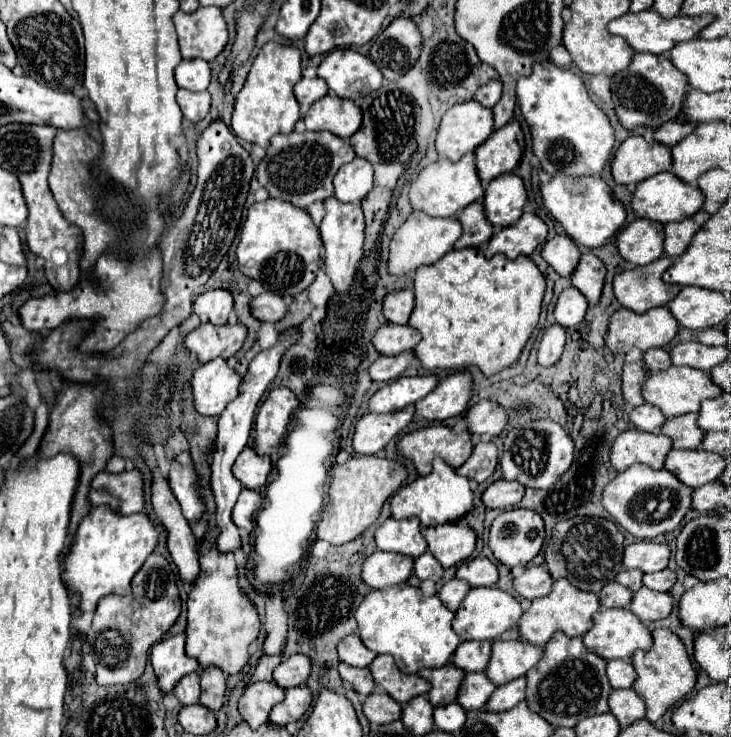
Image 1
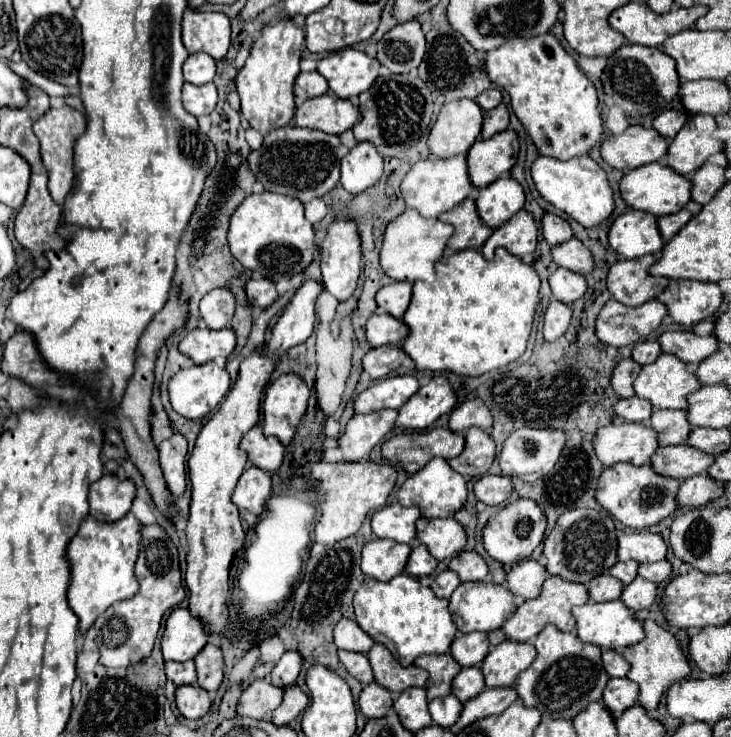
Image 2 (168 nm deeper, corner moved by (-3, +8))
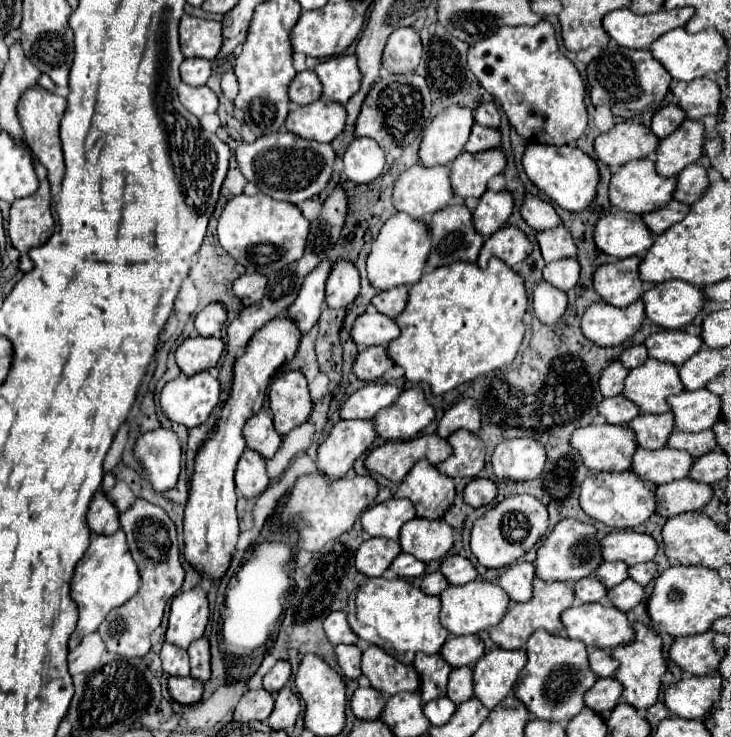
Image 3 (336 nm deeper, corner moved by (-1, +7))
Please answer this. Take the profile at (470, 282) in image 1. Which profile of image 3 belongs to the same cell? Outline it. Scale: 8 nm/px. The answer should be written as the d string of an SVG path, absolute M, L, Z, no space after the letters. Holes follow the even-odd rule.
M492 257L486 269L480 269L476 263L470 263L470 261L454 261L452 265L442 265L442 267L436 267L432 271L424 273L422 281L412 285L412 291L410 291L410 297L408 297L408 305L396 317L396 323L398 323L402 333L400 333L400 337L396 341L392 341L388 345L388 355L394 359L396 365L404 367L408 381L412 381L412 383L426 381L426 383L432 385L434 395L442 395L442 393L446 393L446 391L450 391L450 389L454 389L454 387L458 387L458 385L462 385L462 383L466 383L466 381L470 381L474 377L478 377L478 375L484 375L484 373L488 373L492 369L500 369L500 367L510 365L514 361L514 357L518 353L518 347L522 345L522 339L524 339L524 321L522 321L522 317L524 317L526 309L528 309L528 293L526 293L526 287L524 287L524 279L512 267L508 267L504 261L500 261L498 257Z

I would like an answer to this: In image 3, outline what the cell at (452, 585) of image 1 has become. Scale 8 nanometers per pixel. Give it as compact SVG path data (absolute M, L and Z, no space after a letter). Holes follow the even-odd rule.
M440 571L428 573L428 575L424 577L424 581L422 581L422 591L424 591L426 595L440 595L446 587L448 587L448 581L446 581L446 577L444 577Z

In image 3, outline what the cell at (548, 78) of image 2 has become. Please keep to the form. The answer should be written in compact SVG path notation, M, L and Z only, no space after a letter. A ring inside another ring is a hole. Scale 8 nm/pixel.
M544 19L534 27L512 27L500 29L492 37L472 45L468 49L468 65L480 85L500 101L504 113L508 115L512 127L530 143L546 143L546 145L576 145L576 141L584 135L588 127L588 111L584 105L586 85L580 71L574 63L564 57L556 43L554 27Z

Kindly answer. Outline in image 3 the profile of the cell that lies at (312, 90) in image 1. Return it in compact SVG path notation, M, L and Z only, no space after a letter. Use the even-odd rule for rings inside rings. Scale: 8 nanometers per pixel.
M306 69L306 71L302 71L302 73L298 73L294 77L294 81L290 83L288 95L290 95L290 101L294 101L296 105L312 103L312 101L316 101L316 99L322 97L320 79L316 77L314 71Z

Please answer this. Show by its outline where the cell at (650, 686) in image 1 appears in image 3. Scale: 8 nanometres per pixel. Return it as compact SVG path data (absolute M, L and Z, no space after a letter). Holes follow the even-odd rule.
M634 623L634 631L636 631L634 641L628 643L628 645L616 647L612 651L612 657L620 661L620 667L616 671L616 679L624 685L622 697L630 705L634 705L636 709L648 709L658 699L662 675L668 671L668 663L666 663L666 657L662 653L662 637L658 633L654 633L644 623Z

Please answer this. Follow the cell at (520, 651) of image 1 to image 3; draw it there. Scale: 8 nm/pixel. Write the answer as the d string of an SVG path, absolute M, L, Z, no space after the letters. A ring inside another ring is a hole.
M524 649L494 651L482 655L474 667L474 695L488 707L494 709L502 699L512 693L518 673L524 669L528 657Z

